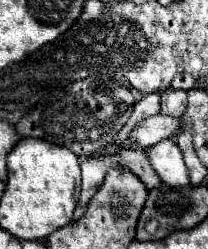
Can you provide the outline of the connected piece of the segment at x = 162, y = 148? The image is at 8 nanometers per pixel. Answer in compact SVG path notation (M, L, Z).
M161 141L145 151L149 155L149 161L153 169L159 173L161 181L173 187L187 187L189 181L189 171L183 163L183 155L175 141Z

